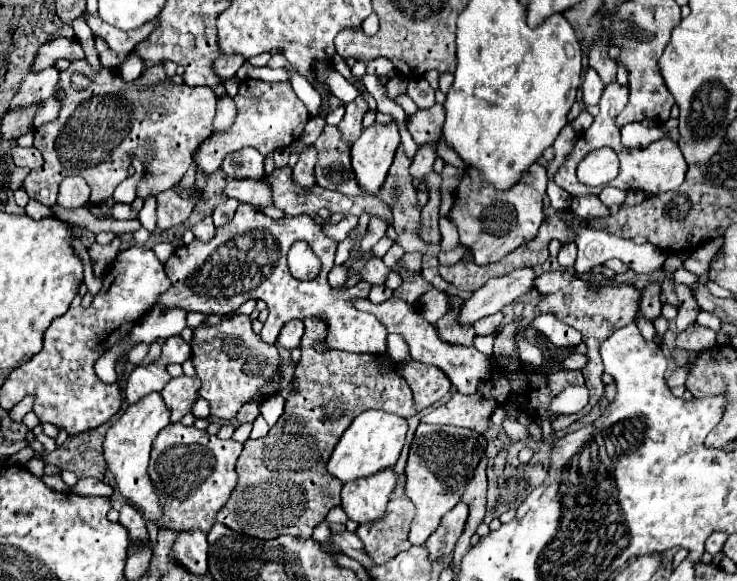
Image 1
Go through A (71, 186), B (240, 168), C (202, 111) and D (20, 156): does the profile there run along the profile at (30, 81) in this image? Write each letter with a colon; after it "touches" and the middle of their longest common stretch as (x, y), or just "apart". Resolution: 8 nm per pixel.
A: apart
B: apart
C: touches (61, 86)
D: apart

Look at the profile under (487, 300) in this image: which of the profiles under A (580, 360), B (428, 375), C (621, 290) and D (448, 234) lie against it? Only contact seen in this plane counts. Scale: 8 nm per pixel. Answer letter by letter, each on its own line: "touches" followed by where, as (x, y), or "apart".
A: apart
B: apart
C: touches (535, 284)
D: apart

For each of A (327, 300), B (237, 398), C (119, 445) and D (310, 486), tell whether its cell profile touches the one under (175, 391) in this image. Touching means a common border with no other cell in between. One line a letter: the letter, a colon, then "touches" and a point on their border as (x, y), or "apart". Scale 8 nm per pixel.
A: apart
B: touches (200, 384)
C: touches (167, 405)
D: apart

